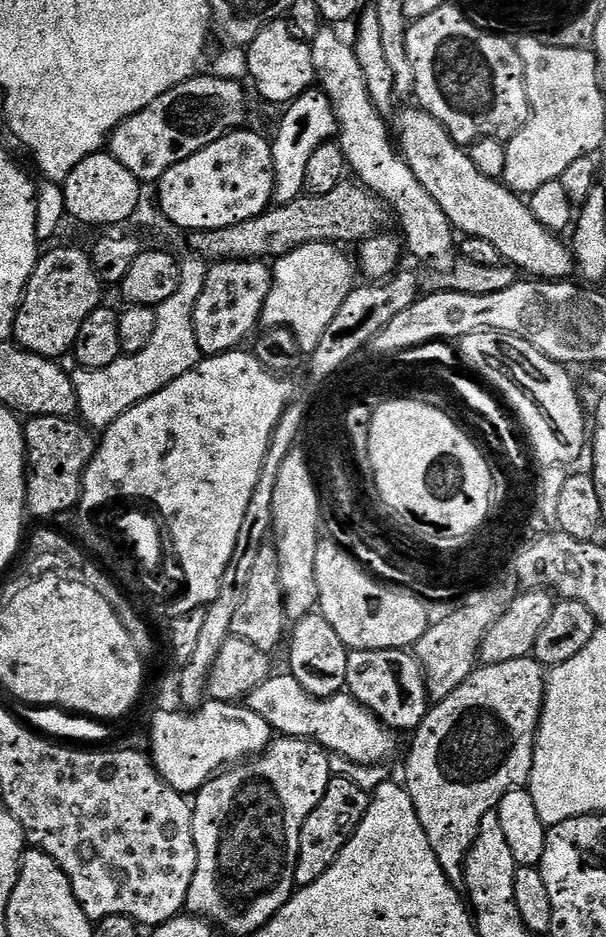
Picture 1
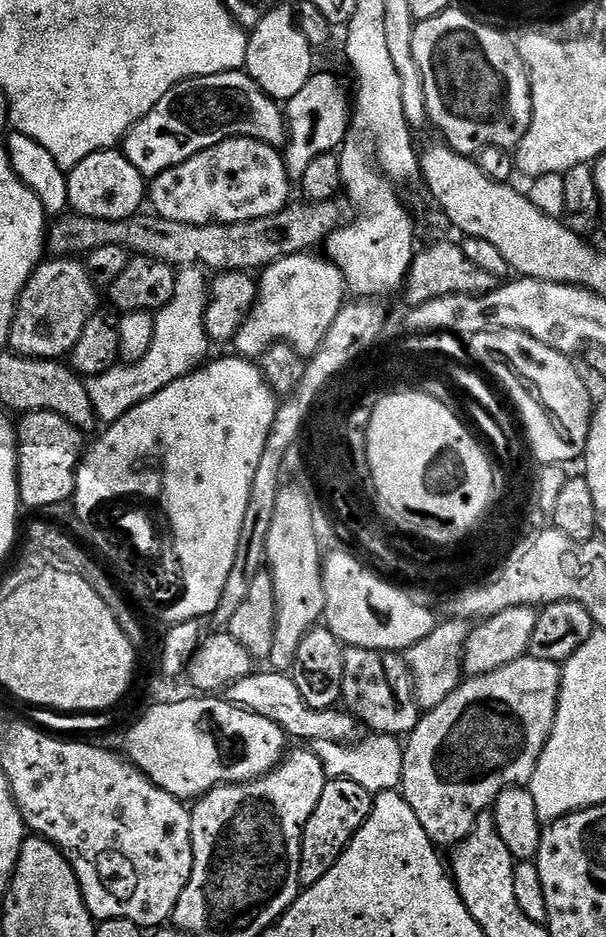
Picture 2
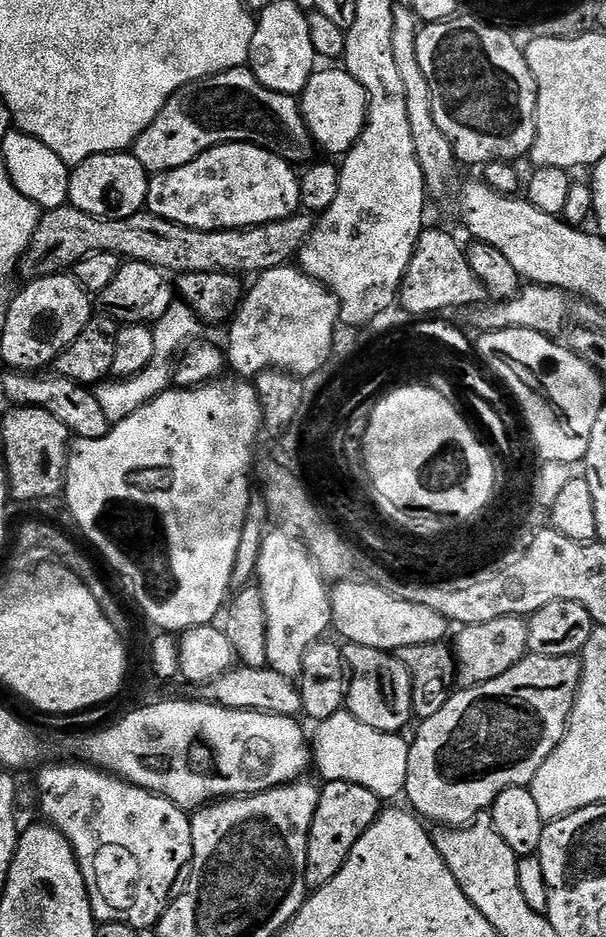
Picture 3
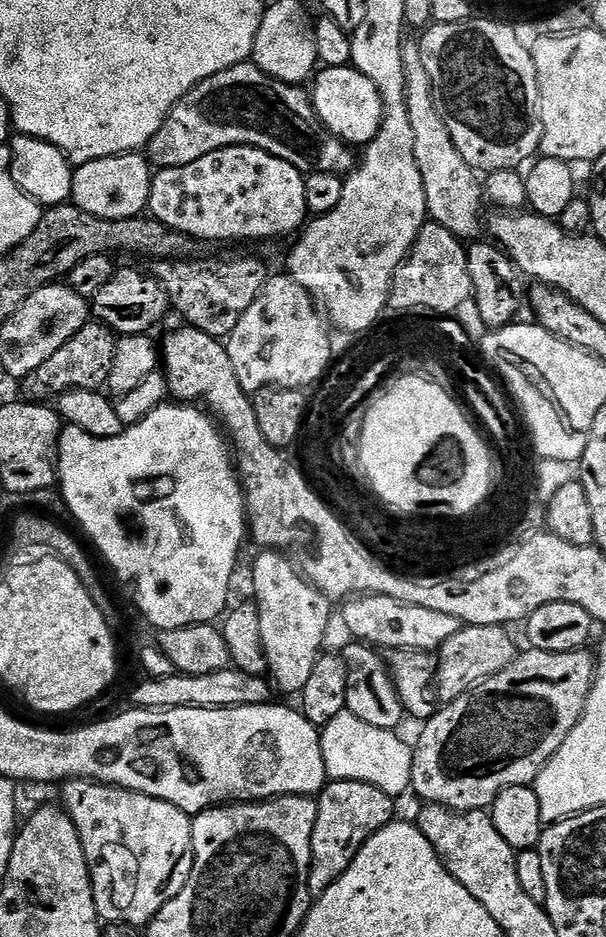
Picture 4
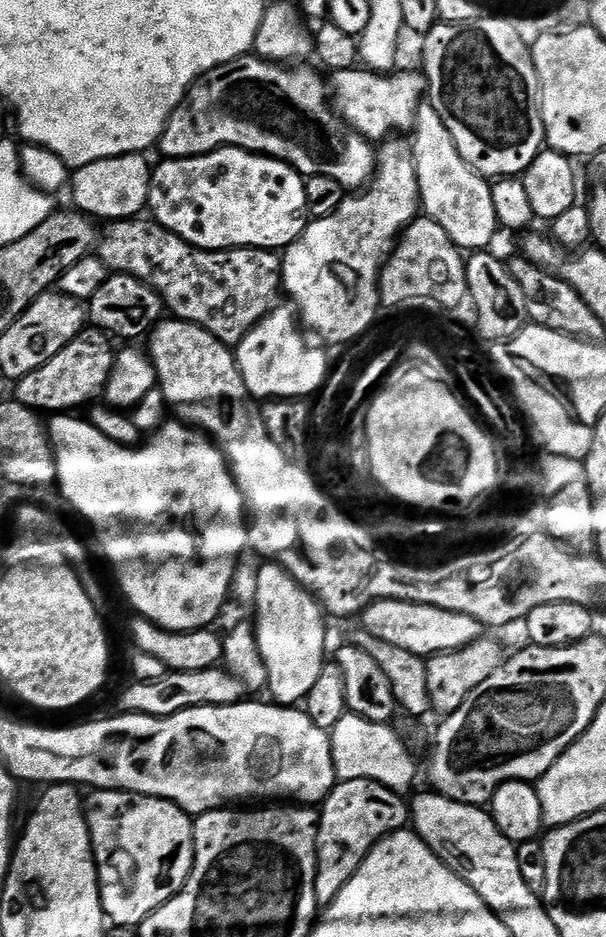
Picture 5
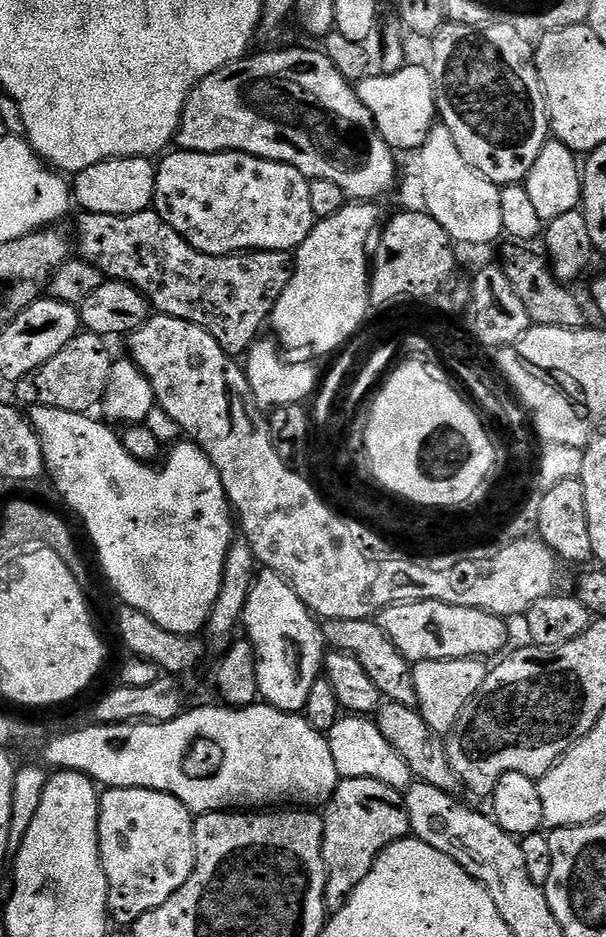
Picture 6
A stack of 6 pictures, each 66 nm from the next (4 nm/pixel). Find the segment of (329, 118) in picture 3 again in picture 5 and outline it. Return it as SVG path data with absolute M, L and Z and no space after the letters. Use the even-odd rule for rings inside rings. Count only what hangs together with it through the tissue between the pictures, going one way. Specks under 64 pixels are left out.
M351 68L331 73L330 100L335 111L367 140L383 142L390 134L408 134L416 126L416 112L426 96L426 81L419 71L399 72L381 74Z

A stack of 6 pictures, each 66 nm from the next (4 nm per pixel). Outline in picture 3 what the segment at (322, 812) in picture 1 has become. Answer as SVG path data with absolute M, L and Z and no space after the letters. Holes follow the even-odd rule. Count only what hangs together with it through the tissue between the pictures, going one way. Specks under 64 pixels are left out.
M327 781L320 788L320 801L318 810L314 814L314 822L310 826L308 845L306 846L306 874L304 881L309 890L315 890L326 886L338 870L346 862L350 850L354 848L354 842L366 834L366 830L380 816L382 801L366 786L358 786L354 782Z

